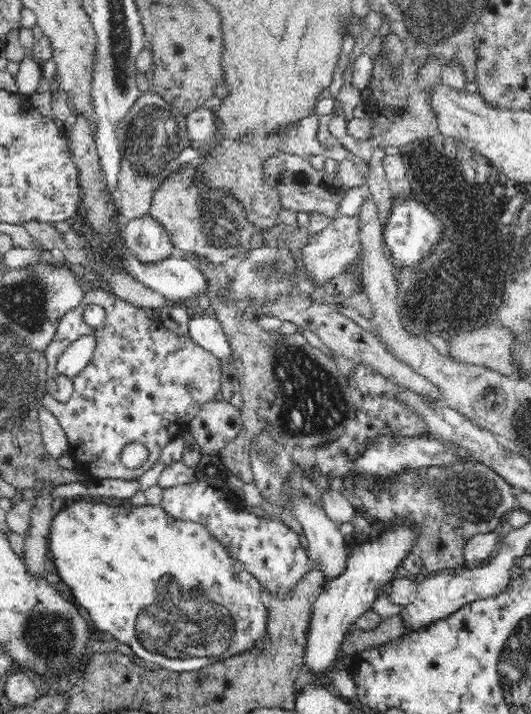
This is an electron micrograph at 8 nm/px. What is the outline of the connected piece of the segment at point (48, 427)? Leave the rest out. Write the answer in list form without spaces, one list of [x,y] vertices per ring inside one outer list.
[[[43,404],[36,414],[38,419],[38,430],[41,441],[51,456],[59,458],[62,454],[68,452],[69,445],[66,439],[66,433],[62,425],[53,412],[50,412]]]

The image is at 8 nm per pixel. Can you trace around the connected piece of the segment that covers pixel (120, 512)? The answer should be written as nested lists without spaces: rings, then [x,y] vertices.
[[[76,500],[67,503],[52,518],[49,542],[59,576],[72,590],[74,600],[82,606],[94,625],[104,634],[116,638],[120,644],[129,645],[132,651],[149,665],[160,666],[173,672],[191,672],[217,664],[230,657],[244,656],[244,654],[264,656],[272,648],[267,597],[260,583],[246,571],[240,561],[232,558],[224,550],[224,547],[212,537],[204,526],[196,522],[177,521],[166,515],[160,505],[146,504],[142,507],[131,507],[125,504],[115,507],[114,505]]]

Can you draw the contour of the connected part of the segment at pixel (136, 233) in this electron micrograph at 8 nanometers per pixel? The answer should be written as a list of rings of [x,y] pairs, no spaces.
[[[150,215],[124,221],[122,248],[132,251],[142,265],[168,260],[174,250],[166,230]]]

